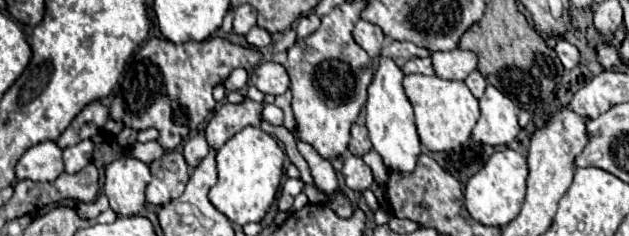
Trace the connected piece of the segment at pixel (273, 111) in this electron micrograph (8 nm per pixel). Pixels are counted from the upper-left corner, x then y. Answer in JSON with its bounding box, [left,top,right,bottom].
[262,105,282,127]

